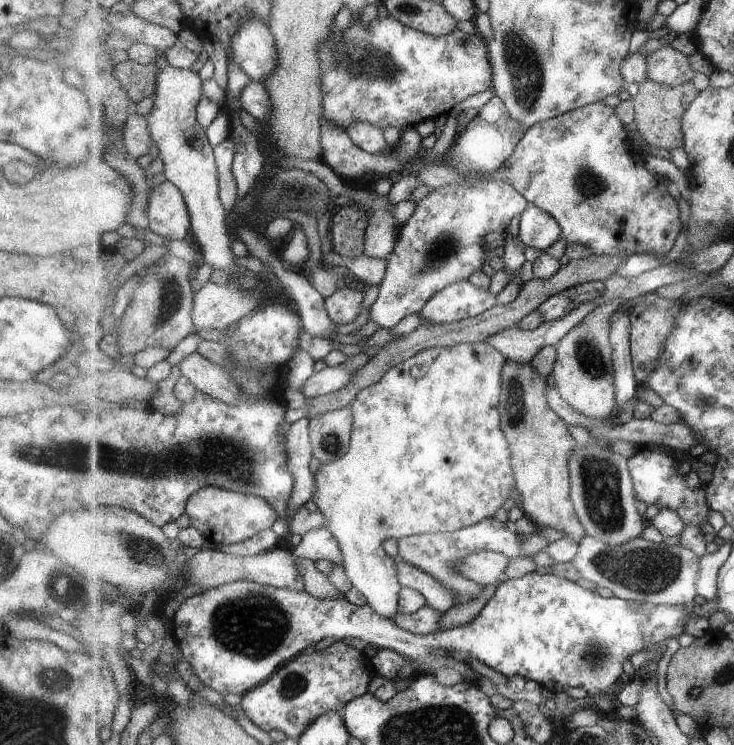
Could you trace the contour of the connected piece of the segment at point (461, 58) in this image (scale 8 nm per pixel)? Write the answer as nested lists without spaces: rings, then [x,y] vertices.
[[[359,16],[355,17],[343,37],[331,34],[324,41],[320,48],[320,59],[325,119],[345,130],[354,122],[369,121],[382,129],[395,126],[402,133],[409,127],[416,127],[423,120],[434,121],[438,116],[447,116],[459,102],[494,86],[488,44],[479,33],[470,35],[455,29],[448,35],[435,37],[406,27],[391,16],[385,19],[377,17],[368,27]]]

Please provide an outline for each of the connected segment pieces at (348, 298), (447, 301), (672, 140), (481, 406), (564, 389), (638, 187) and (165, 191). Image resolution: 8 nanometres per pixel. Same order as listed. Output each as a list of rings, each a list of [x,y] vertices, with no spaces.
[[[337,287],[336,291],[328,296],[325,301],[325,306],[331,320],[339,325],[348,325],[353,322],[364,311],[364,300],[366,291],[354,290],[348,287]]]
[[[469,279],[447,285],[426,302],[420,312],[422,321],[437,324],[454,323],[476,317],[499,304],[497,294],[478,287]]]
[[[645,80],[634,97],[634,131],[639,140],[653,149],[667,149],[672,151],[684,146],[684,134],[682,131],[682,118],[690,108],[691,103],[700,95],[692,82],[683,86],[670,87]]]
[[[461,343],[452,347],[433,347],[398,364],[395,368],[391,368],[379,382],[362,390],[352,400],[354,432],[349,452],[336,461],[321,464],[314,472],[316,489],[312,500],[317,510],[325,515],[325,526],[340,544],[343,553],[342,565],[346,568],[347,576],[352,585],[367,598],[373,610],[385,618],[394,618],[400,612],[399,599],[403,587],[398,579],[398,559],[391,558],[385,552],[387,542],[391,542],[391,538],[398,540],[423,533],[454,533],[465,527],[476,525],[482,520],[495,516],[497,511],[505,506],[505,500],[511,496],[513,488],[517,490],[511,443],[502,429],[502,370],[505,364],[506,356],[487,343]]]
[[[615,300],[598,306],[557,344],[552,372],[558,391],[573,408],[595,418],[615,419],[615,412],[618,410],[614,348],[610,332],[612,316],[624,303],[622,300]]]
[[[603,101],[598,103],[593,103],[580,109],[575,109],[565,114],[556,116],[555,118],[538,122],[537,125],[530,128],[525,136],[523,136],[521,142],[519,142],[517,149],[514,150],[511,158],[506,160],[506,164],[498,169],[494,170],[494,173],[475,173],[474,175],[468,175],[468,172],[458,171],[453,165],[450,165],[443,159],[439,164],[421,164],[421,163],[412,163],[407,173],[413,172],[418,176],[420,180],[420,185],[425,185],[429,189],[440,189],[445,185],[461,185],[466,187],[474,187],[479,183],[484,183],[485,181],[497,181],[502,183],[507,183],[512,187],[515,187],[515,190],[518,190],[529,202],[542,208],[544,211],[547,211],[559,224],[562,226],[563,238],[567,242],[575,242],[578,244],[586,244],[587,247],[591,248],[592,254],[595,254],[600,257],[623,257],[627,258],[635,253],[647,253],[655,252],[657,254],[664,254],[665,252],[673,248],[677,236],[684,232],[685,227],[683,222],[681,222],[681,212],[679,212],[679,207],[681,201],[675,192],[675,188],[671,187],[671,182],[663,178],[662,176],[655,176],[647,170],[645,164],[646,154],[639,150],[633,148],[632,138],[630,137],[631,133],[628,131],[626,126],[623,126],[623,122],[619,120],[617,112],[611,106],[607,106]]]
[[[169,180],[155,186],[148,215],[149,229],[161,238],[185,240],[192,231],[191,215],[183,191]]]

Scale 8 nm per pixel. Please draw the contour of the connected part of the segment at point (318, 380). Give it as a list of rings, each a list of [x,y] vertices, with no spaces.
[[[320,366],[303,385],[302,393],[305,397],[314,399],[315,397],[326,395],[354,381],[358,370],[347,372],[341,366],[326,367]]]

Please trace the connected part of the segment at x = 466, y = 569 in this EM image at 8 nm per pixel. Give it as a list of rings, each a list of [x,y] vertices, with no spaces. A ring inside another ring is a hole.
[[[495,551],[476,552],[460,559],[457,570],[471,580],[487,585],[500,584],[509,566],[509,557]]]

